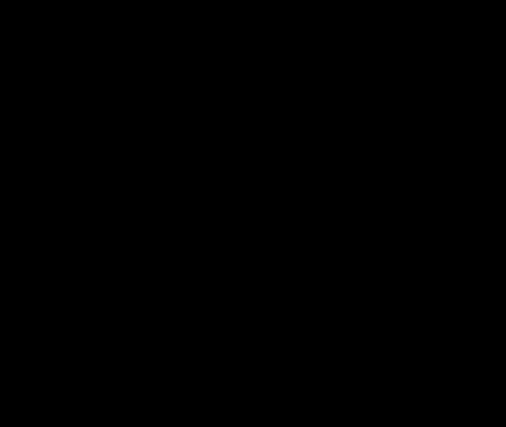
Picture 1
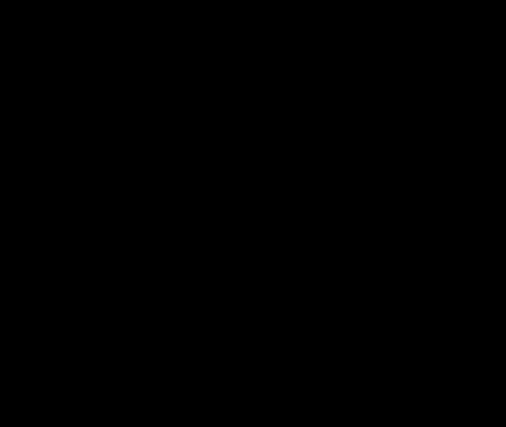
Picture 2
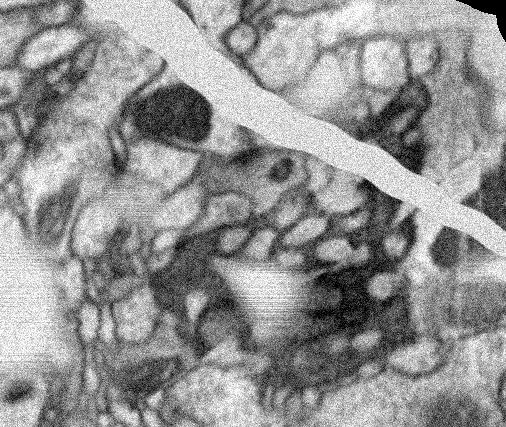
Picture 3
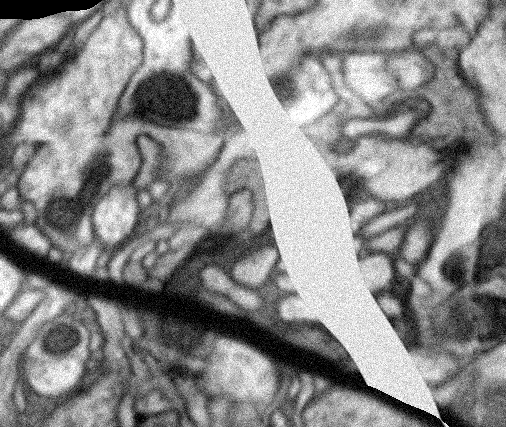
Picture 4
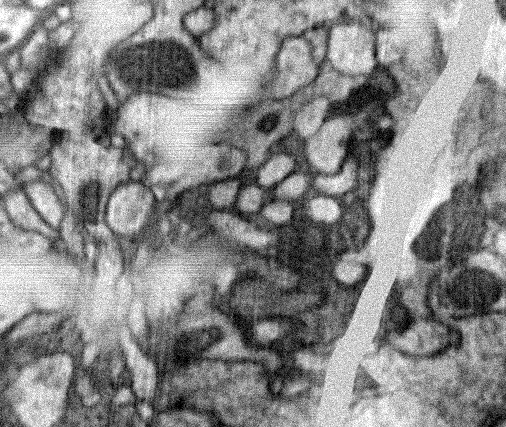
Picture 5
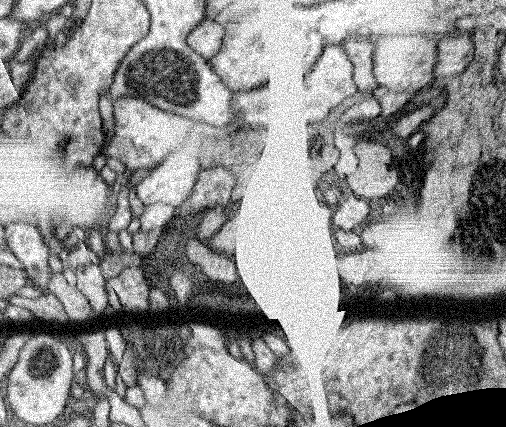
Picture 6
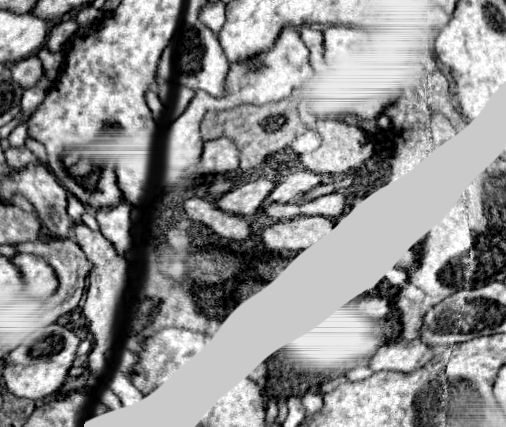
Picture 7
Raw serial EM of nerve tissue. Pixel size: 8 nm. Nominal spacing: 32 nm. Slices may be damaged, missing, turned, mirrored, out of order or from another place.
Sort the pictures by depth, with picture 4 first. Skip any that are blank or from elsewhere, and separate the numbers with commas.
4, 7, 6, 3, 5

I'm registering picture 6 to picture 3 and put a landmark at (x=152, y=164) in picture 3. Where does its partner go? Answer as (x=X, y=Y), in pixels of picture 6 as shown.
(x=140, y=131)

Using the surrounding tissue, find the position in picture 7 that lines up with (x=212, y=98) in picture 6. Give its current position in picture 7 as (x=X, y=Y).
(x=215, y=71)

